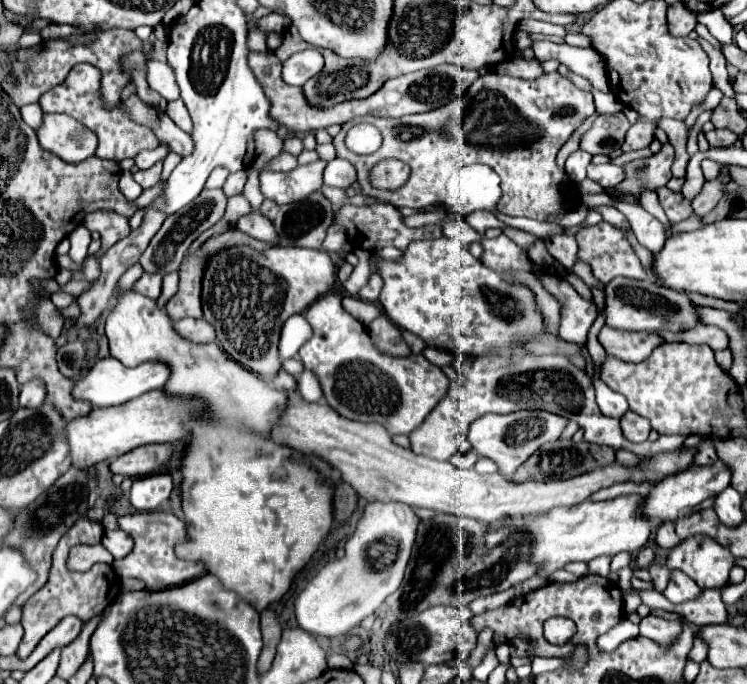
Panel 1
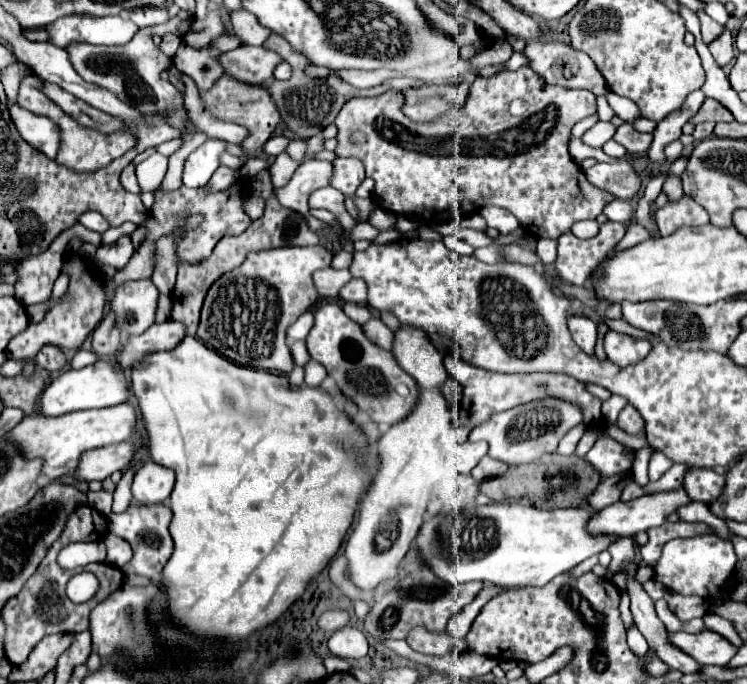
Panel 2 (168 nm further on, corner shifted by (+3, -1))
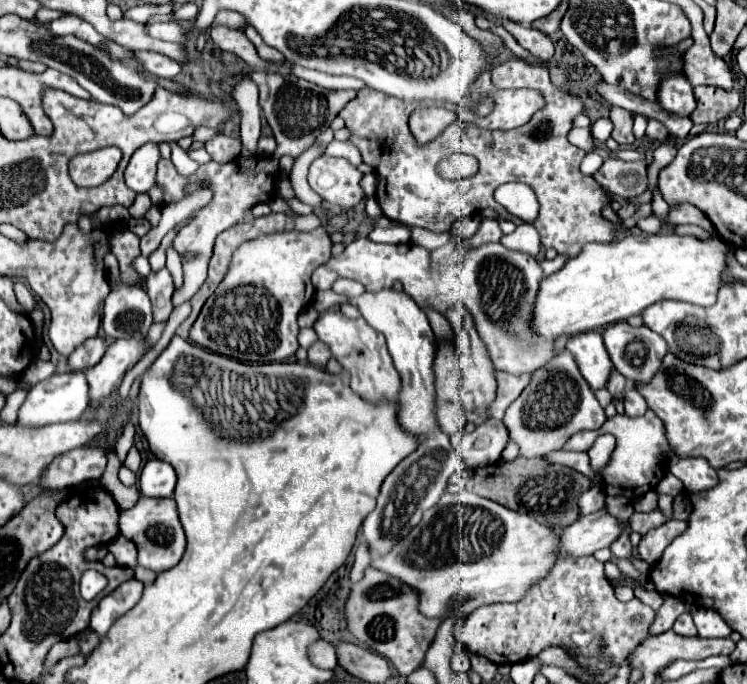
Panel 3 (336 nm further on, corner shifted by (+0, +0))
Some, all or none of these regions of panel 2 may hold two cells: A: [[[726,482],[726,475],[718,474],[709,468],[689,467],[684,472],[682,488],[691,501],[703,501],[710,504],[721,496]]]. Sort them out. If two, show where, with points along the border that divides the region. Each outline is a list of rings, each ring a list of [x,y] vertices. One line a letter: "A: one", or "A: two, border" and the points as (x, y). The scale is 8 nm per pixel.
A: one

